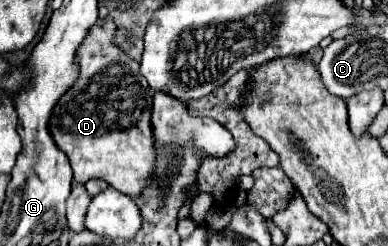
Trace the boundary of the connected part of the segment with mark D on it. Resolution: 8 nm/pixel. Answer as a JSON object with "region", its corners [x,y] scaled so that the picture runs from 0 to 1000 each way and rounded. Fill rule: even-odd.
{"region":[[[253,73],[247,98],[227,122],[206,203],[196,211],[196,252],[206,268],[201,325],[175,358],[175,374],[144,415],[124,528],[139,561],[139,585],[175,634],[175,659],[191,691],[191,740],[227,740],[227,724],[273,732],[284,756],[309,772],[335,805],[361,805],[361,780],[376,764],[381,724],[392,707],[392,618],[397,618],[397,553],[387,512],[392,463],[392,358],[361,301],[361,260],[330,228],[314,236],[320,211],[309,187],[294,179],[299,89],[278,73]]]}

